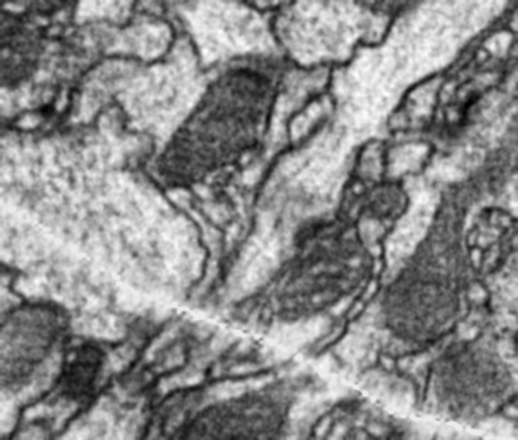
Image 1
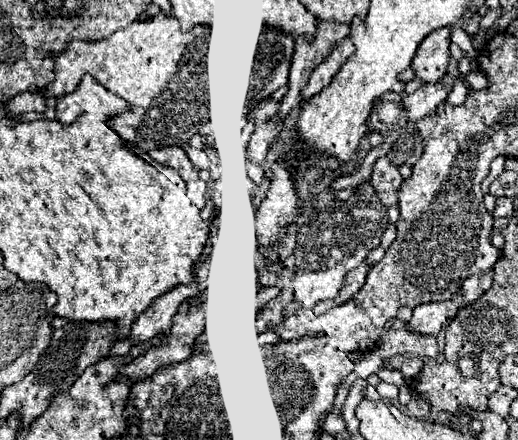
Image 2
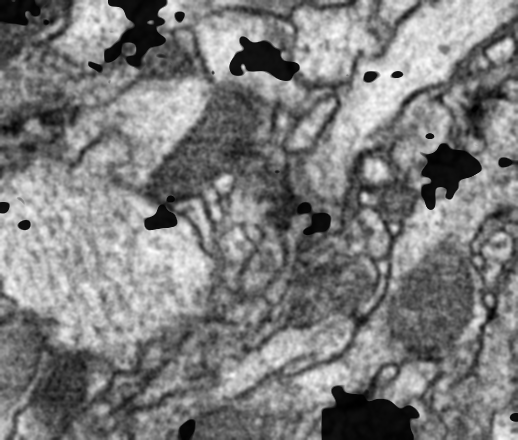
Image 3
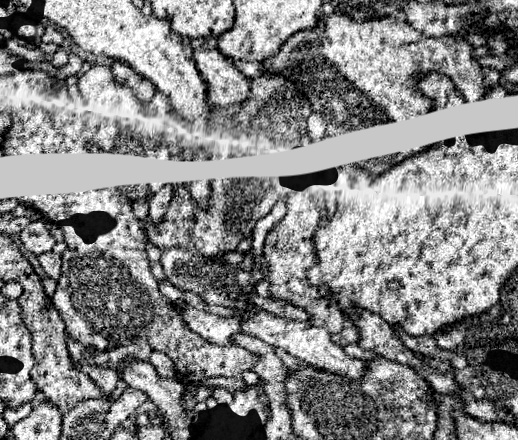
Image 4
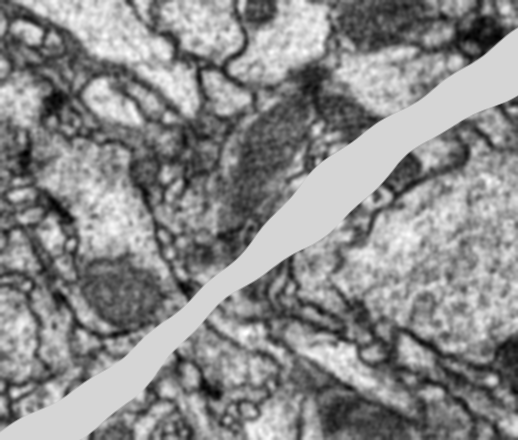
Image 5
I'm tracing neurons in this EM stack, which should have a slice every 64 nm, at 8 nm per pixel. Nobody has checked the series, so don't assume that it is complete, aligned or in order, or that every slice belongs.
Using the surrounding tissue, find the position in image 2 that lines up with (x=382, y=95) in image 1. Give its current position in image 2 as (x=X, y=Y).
(x=399, y=44)

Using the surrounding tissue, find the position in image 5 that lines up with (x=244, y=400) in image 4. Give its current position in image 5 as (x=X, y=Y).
(x=270, y=416)

